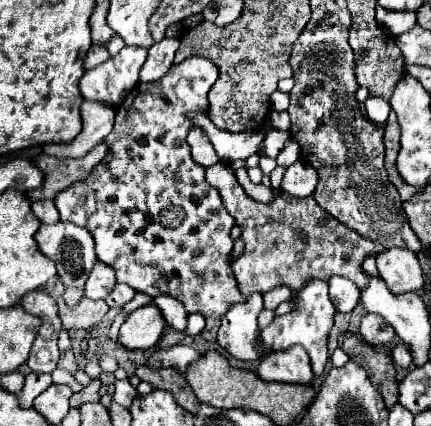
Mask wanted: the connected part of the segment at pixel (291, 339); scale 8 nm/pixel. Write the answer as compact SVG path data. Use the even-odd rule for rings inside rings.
M318 279L310 281L304 289L300 289L294 295L294 301L296 301L296 309L292 313L276 317L268 327L262 329L264 347L268 351L284 351L292 345L302 345L312 359L314 375L322 377L324 369L326 369L326 361L328 361L328 331L332 327L332 319L336 313L334 305L328 297L328 283L318 281Z

